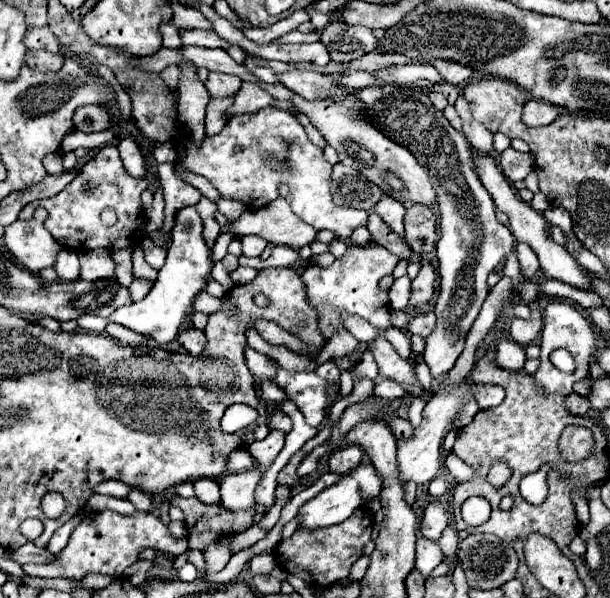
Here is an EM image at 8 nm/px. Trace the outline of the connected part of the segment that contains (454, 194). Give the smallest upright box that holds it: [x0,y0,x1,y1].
[358,85,516,379]

